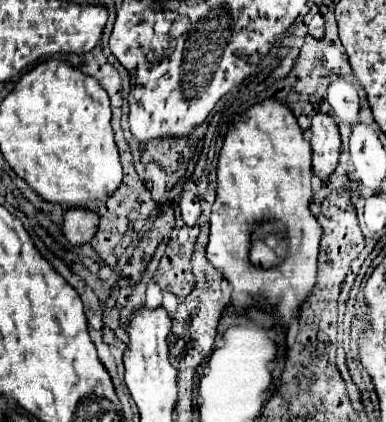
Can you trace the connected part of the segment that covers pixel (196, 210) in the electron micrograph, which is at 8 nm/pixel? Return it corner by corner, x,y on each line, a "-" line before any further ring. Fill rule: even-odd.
183,192
179,208
181,208
181,216
183,216
187,226
197,224
199,216
201,216
201,206
199,206
199,200
197,200
197,196
193,192

